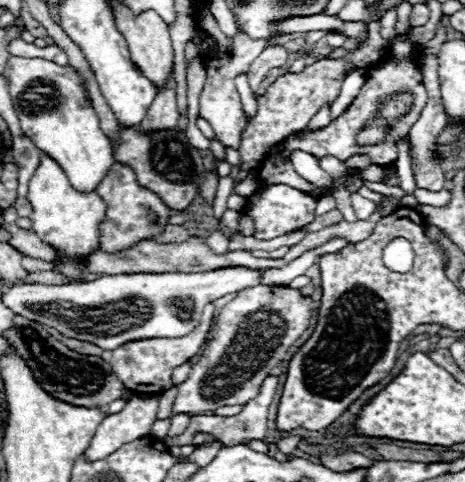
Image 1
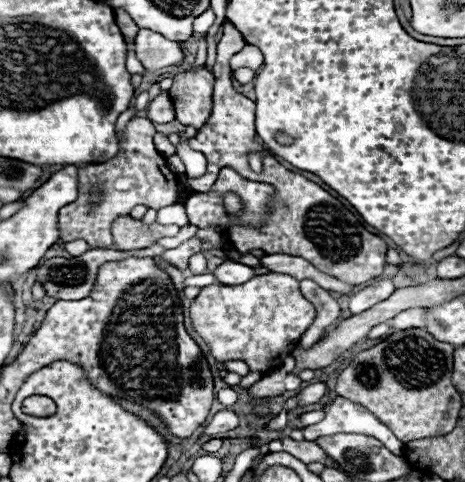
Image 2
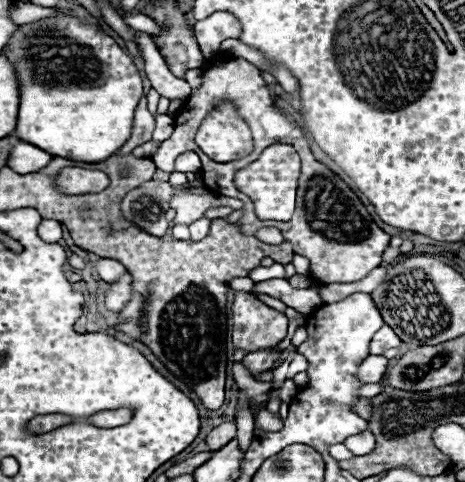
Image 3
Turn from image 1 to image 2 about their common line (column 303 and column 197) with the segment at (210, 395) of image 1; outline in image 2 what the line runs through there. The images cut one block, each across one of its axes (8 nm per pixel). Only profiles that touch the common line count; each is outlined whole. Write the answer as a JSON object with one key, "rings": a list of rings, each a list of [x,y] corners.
{"rings":[[[278,272],[254,276],[252,280],[234,286],[204,286],[190,306],[192,328],[204,338],[218,362],[244,360],[250,366],[250,372],[260,374],[268,374],[282,366],[314,318],[316,310],[302,296],[300,282]]]}

